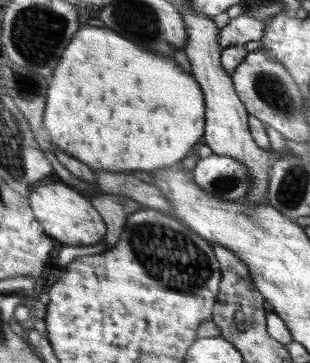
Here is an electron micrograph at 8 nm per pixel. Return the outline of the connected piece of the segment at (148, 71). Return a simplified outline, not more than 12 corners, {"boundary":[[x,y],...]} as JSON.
{"boundary":[[92,23],[43,127],[94,171],[174,165],[206,132],[190,72]]}

